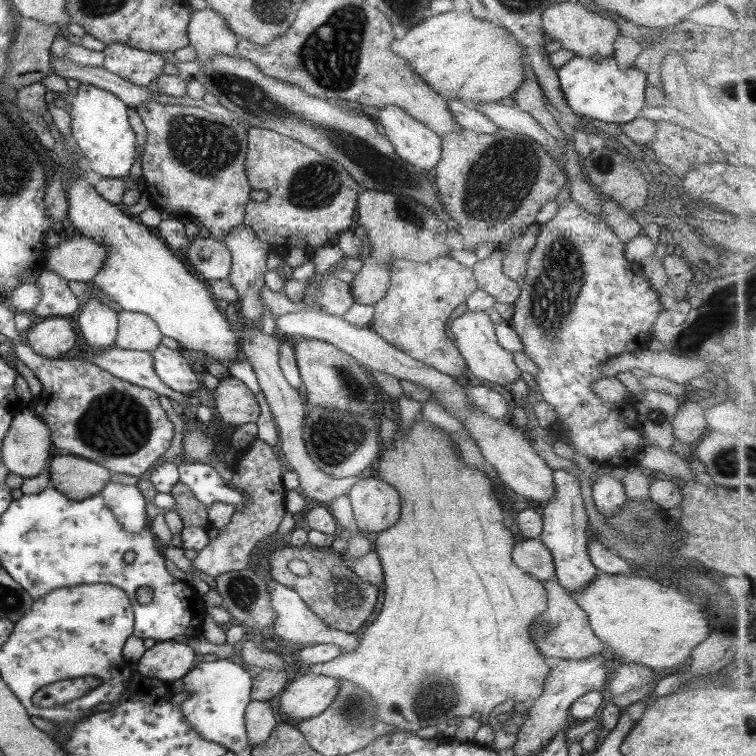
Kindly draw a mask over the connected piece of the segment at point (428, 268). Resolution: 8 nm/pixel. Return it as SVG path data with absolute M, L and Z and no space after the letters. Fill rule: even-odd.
M448 256L429 262L394 260L388 264L390 274L387 293L374 308L369 328L393 348L404 352L431 368L450 377L468 374L464 358L454 345L447 323L461 310L464 300L477 289L471 268Z

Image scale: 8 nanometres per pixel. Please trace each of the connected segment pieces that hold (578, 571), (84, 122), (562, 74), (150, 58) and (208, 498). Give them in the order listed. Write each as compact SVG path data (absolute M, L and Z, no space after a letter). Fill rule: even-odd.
M562 469L552 470L554 495L543 508L542 531L538 539L550 552L554 564L555 581L569 592L582 589L599 572L587 556L589 523L579 493L578 479Z
M77 85L69 111L70 136L87 159L91 170L102 178L121 179L129 174L136 151L136 136L128 121L128 106L114 94L91 86Z
M573 56L556 70L556 75L569 110L583 118L623 124L637 118L645 105L645 75L634 66L619 70L612 56L604 60Z
M112 42L102 49L102 67L119 78L136 84L148 86L162 74L163 58L157 53L137 50L122 42Z
M185 461L176 467L178 481L182 482L190 493L206 507L214 502L222 502L229 506L241 504L241 492L223 482L211 464Z

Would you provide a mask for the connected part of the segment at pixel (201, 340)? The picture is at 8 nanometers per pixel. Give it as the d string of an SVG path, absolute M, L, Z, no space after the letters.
M83 171L75 174L73 178L67 178L63 182L63 189L65 189L64 195L68 206L66 221L71 223L71 226L81 236L102 244L106 250L101 268L88 283L97 293L115 308L148 316L157 325L163 336L173 338L175 342L178 342L180 349L201 352L206 358L206 363L228 364L236 360L237 336L234 328L226 321L223 311L219 307L215 307L215 299L211 297L208 284L204 280L199 281L197 276L191 275L185 269L184 264L178 261L178 257L173 255L169 248L154 236L151 229L130 220L126 214L123 214L120 206L103 200L95 192L93 186L85 182Z

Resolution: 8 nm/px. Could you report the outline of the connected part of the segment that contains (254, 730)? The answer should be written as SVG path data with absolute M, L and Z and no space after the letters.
M251 701L244 710L244 725L248 745L259 746L275 728L275 718L267 701Z

